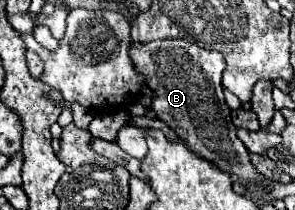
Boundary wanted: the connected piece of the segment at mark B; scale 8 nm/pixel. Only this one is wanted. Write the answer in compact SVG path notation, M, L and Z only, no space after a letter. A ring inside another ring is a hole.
M161 39L139 45L131 43L129 57L135 71L145 75L145 83L153 91L151 107L157 119L165 121L195 155L215 163L221 171L235 175L243 183L267 183L251 165L249 151L241 145L237 129L231 123L231 109L223 99L221 85L225 59L219 51L207 51L195 43L189 45L185 39Z

